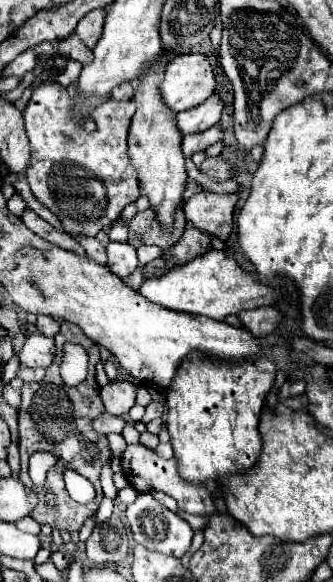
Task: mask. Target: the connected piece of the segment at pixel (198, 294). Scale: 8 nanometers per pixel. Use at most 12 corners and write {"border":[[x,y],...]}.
{"border":[[210,249],[140,293],[216,321],[276,303],[224,251]]}

